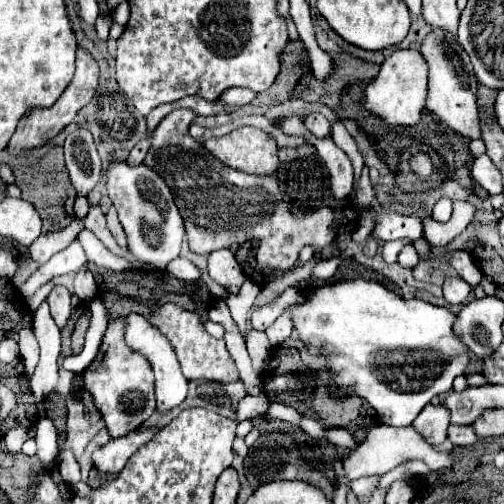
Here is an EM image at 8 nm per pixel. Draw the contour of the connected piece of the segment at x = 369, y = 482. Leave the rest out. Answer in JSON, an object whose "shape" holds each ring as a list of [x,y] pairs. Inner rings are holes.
{"shape":[[[371,477],[371,479],[357,479],[351,483],[351,489],[357,497],[365,497],[373,487],[377,485],[377,477]]]}

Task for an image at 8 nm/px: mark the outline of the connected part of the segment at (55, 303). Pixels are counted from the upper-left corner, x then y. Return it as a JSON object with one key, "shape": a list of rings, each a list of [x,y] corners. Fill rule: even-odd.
{"shape":[[[55,285],[47,295],[47,303],[51,307],[51,317],[55,319],[55,323],[63,327],[71,315],[71,293],[67,291],[67,287]]]}

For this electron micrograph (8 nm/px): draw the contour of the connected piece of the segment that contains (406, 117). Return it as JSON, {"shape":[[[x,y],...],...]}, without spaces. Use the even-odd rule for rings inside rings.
{"shape":[[[397,49],[383,61],[379,75],[367,85],[363,105],[391,125],[417,125],[421,111],[425,109],[425,91],[427,63],[423,55],[415,49]]]}

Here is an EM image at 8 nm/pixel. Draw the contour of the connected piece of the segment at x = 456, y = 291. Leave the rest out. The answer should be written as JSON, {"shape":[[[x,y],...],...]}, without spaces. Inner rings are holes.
{"shape":[[[447,277],[443,285],[443,297],[447,303],[463,303],[471,291],[471,285],[459,277]]]}

